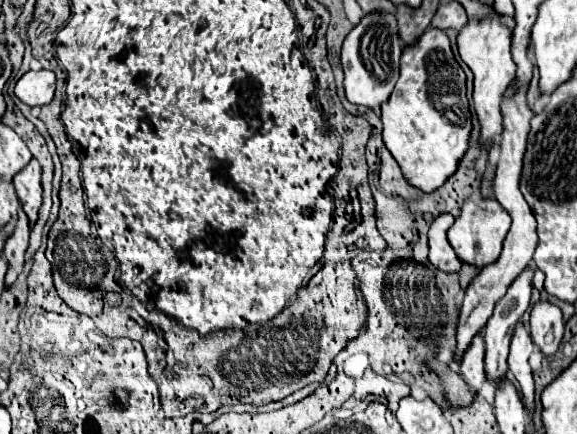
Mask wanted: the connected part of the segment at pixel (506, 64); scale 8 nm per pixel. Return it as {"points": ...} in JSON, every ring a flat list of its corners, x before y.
{"points":[[483,19,483,21,469,21,467,27,459,31,457,37,459,55,469,65,475,75,475,91,473,91,473,107,479,117,479,143,493,147,497,135,503,131,503,115,501,115,501,101,503,93,507,91,509,83,515,79,517,65,511,59,511,31,503,27,497,19]]}

